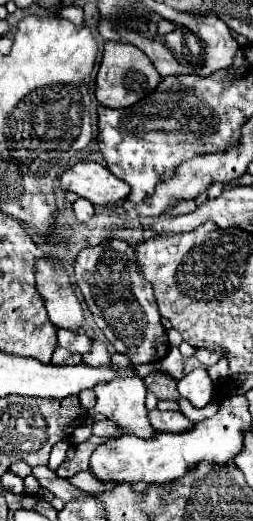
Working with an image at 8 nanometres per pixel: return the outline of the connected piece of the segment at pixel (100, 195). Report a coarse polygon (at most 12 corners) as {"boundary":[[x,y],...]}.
{"boundary":[[79,161],[61,185],[93,205],[119,203],[129,185],[107,165]]}

